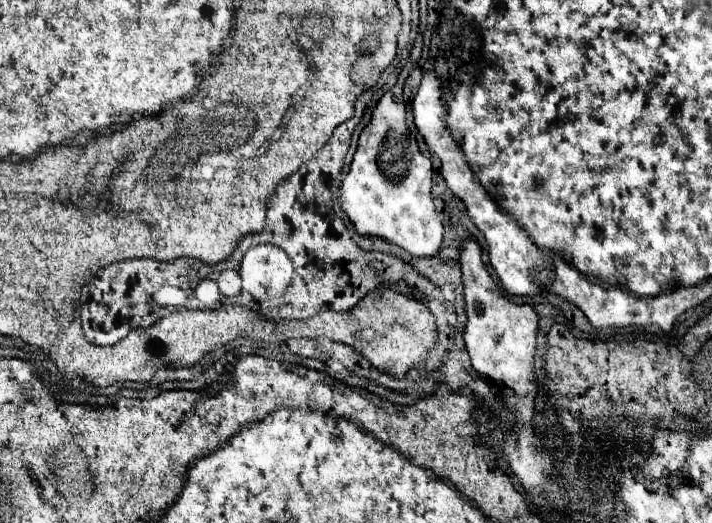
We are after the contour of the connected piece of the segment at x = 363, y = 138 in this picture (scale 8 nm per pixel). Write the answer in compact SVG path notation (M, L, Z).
M381 101L369 125L359 135L359 145L351 163L347 177L339 187L339 205L345 215L355 225L357 233L363 237L381 237L413 257L433 257L441 251L443 245L443 219L435 209L431 197L433 166L429 158L425 157L417 146L416 141L409 141L407 123L405 123L405 103Z

